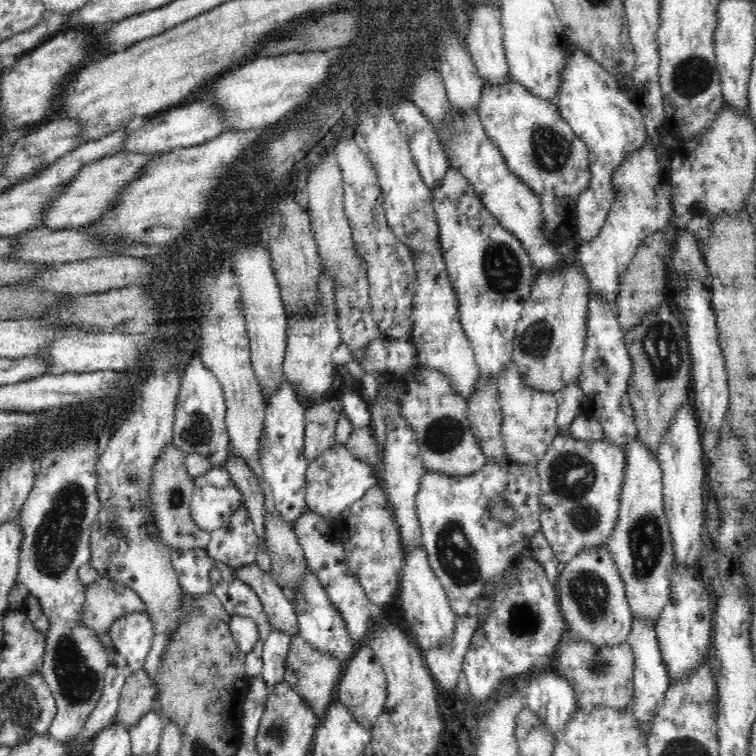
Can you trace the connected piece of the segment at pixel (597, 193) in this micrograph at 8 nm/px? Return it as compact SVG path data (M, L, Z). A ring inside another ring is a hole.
M568 46L570 61L564 63L561 70L561 81L558 87L558 98L555 100L562 118L571 126L574 134L583 140L588 147L590 163L591 181L589 187L582 191L576 199L577 212L577 234L579 240L592 240L604 226L605 218L611 208L615 197L615 186L612 184L612 177L615 168L629 155L634 149L639 149L648 138L647 128L643 121L636 101L631 100L628 94L622 92L620 84L615 76L610 75L596 59L592 59L586 51L573 49Z

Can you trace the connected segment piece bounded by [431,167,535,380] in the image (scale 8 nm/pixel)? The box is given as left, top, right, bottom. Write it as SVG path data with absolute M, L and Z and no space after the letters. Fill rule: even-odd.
M450 167L443 181L431 189L433 209L440 227L439 238L442 255L458 297L458 318L466 337L471 342L480 376L499 377L500 371L513 362L513 340L515 330L522 316L524 305L530 298L534 279L534 268L528 252L522 247L520 239L507 231L500 221L489 214L476 194L474 187L454 167Z

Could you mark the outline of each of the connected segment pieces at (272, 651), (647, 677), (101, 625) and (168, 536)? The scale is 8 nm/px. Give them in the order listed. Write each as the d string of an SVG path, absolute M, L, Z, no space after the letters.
M274 629L264 642L263 679L268 690L272 690L276 683L285 681L286 657L290 650L291 638L288 633Z
M633 617L627 643L631 646L631 652L635 658L633 670L634 706L632 706L630 712L640 721L642 733L647 738L652 724L651 718L655 715L656 710L663 705L668 690L670 681L668 667L662 661L654 621Z
M99 577L85 589L81 620L99 639L101 634L109 632L109 626L117 618L142 611L145 611L145 604L136 591L110 578Z
M168 444L152 468L151 491L154 524L160 537L171 549L190 550L206 549L211 539L211 533L196 526L191 515L191 501L194 490L194 479L188 473L185 461L188 454Z

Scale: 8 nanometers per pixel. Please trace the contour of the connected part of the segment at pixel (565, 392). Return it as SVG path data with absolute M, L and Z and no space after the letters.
M579 381L567 384L561 391L554 393L558 401L556 422L558 429L565 435L570 434L569 426L573 420L580 415L582 404L584 404L584 391Z

